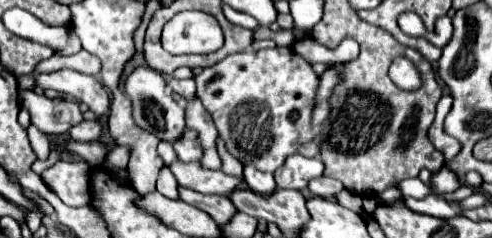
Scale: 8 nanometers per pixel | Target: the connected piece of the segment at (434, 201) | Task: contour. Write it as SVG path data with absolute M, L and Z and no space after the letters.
M427 195L425 199L405 197L405 207L413 209L415 213L425 213L429 217L441 217L441 219L449 219L449 217L457 215L457 207L449 205L439 195Z

